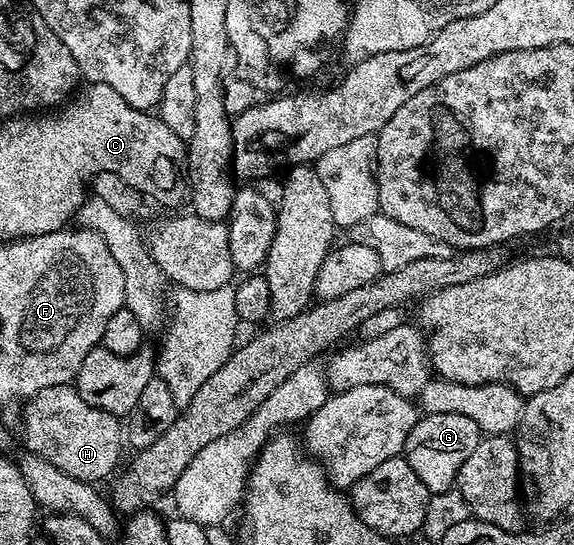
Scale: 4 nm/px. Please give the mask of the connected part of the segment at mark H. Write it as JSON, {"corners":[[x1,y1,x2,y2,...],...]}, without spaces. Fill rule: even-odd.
{"corners":[[68,383,51,385,35,393,24,407,21,431,34,456,50,462,63,473,92,485,100,484,100,479,108,480,118,470,121,443,123,447,122,424,121,427,117,424,120,423,118,416,87,405,76,386]]}

